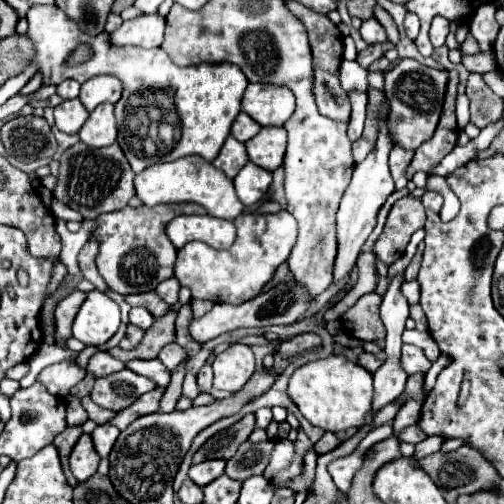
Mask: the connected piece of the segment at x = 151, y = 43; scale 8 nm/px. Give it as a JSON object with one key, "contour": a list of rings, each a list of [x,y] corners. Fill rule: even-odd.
{"contour":[[[144,14],[140,18],[124,22],[118,30],[110,32],[110,44],[114,46],[142,46],[142,48],[158,48],[164,36],[164,18],[158,14]]]}

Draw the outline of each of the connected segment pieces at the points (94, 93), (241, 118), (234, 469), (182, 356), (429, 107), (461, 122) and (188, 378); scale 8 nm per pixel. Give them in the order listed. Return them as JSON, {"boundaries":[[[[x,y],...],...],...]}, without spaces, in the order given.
{"boundaries":[[[[94,76],[82,84],[80,90],[80,102],[86,106],[88,112],[92,112],[102,102],[116,104],[122,94],[122,82],[114,76]]],[[[240,112],[238,118],[234,120],[232,124],[232,136],[238,140],[238,142],[248,142],[250,138],[254,138],[258,132],[260,132],[260,124],[254,122],[248,114]]],[[[244,442],[238,452],[226,462],[226,474],[234,480],[244,482],[254,474],[262,474],[266,470],[266,462],[270,460],[270,450],[274,450],[274,442]]],[[[172,342],[170,346],[164,346],[160,352],[160,362],[168,368],[168,370],[176,370],[180,364],[186,362],[186,350],[182,350],[182,346],[178,346],[176,342]]],[[[400,60],[392,70],[386,72],[386,98],[390,100],[392,112],[388,118],[390,134],[398,146],[416,150],[422,142],[432,138],[440,120],[444,94],[446,94],[448,72],[422,66],[416,60]]],[[[458,96],[458,102],[456,102],[456,114],[458,114],[458,126],[460,130],[466,128],[466,124],[470,122],[470,112],[468,112],[468,98],[466,96]]],[[[191,371],[187,372],[185,375],[182,394],[186,396],[186,398],[190,398],[190,400],[194,400],[194,398],[198,396],[198,388],[196,388],[196,376]]]]}

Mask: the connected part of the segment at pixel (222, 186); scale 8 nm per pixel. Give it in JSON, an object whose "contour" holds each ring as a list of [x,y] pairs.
{"contour":[[[186,156],[174,162],[158,162],[148,166],[144,172],[136,174],[134,178],[136,196],[146,206],[158,206],[158,204],[174,204],[174,202],[196,202],[204,206],[210,216],[222,218],[222,220],[234,220],[244,212],[244,204],[238,200],[232,180],[228,180],[222,170],[214,168],[210,162],[202,160],[200,156]]]}

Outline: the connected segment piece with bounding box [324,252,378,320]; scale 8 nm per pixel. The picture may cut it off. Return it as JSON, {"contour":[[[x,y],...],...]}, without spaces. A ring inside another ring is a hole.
{"contour":[[[370,252],[360,254],[360,256],[358,256],[358,262],[356,262],[356,268],[358,268],[358,282],[356,282],[354,290],[348,292],[346,298],[342,298],[334,308],[330,308],[330,310],[324,314],[326,320],[338,320],[340,314],[344,314],[344,310],[350,308],[360,296],[374,292],[374,288],[376,288],[376,284],[378,284],[376,256],[370,254]]]}

